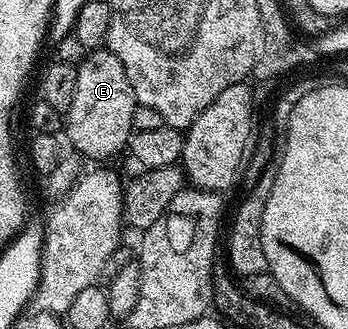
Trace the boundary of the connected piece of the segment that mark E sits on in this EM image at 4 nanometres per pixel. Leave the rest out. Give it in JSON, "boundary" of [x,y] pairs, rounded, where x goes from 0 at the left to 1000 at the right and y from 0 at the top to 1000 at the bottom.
{"boundary":[[[290,143],[261,152],[218,213],[224,264],[213,274],[213,313],[201,313],[201,337],[190,347],[195,441],[244,483],[322,477],[353,441],[359,450],[371,438],[385,401],[379,365],[397,310],[374,240],[362,240],[362,204],[351,204],[339,167]]]}

